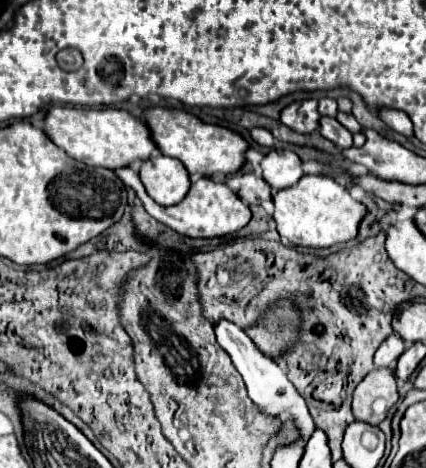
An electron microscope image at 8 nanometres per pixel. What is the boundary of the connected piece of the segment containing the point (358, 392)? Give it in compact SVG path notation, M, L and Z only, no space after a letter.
M376 368L356 386L352 412L356 420L378 426L386 418L388 410L396 404L396 400L398 400L398 386L394 370Z

